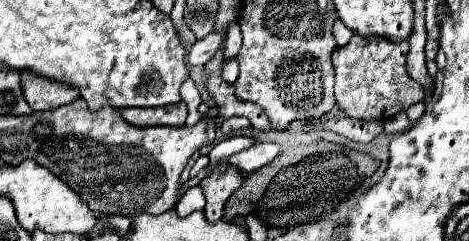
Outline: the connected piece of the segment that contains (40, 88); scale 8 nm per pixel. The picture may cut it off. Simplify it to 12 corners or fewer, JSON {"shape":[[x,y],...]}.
{"shape":[[21,74],[33,110],[53,110],[79,98],[69,86]]}

